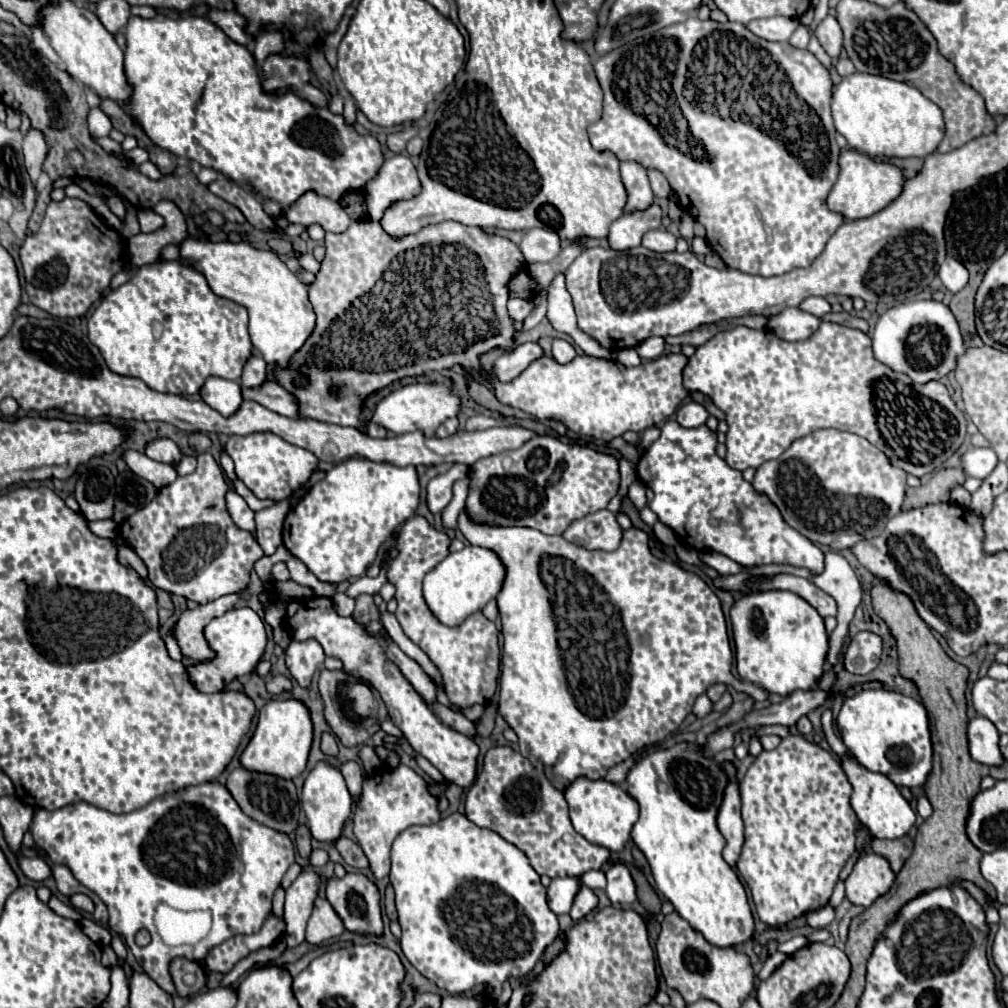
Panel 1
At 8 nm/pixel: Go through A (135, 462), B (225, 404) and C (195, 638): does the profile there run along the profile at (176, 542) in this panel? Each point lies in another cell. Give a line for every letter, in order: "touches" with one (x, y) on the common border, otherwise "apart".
A: touches (168, 483)
B: apart
C: touches (220, 597)

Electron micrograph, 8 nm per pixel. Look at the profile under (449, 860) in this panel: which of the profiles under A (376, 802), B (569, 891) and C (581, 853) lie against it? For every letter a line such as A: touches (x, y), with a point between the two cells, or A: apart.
A: touches (402, 831)
B: touches (547, 903)
C: touches (505, 841)

